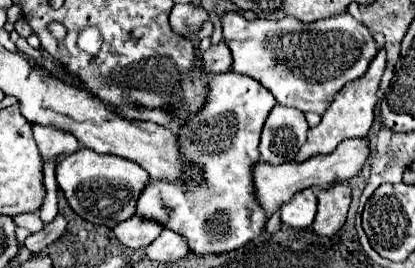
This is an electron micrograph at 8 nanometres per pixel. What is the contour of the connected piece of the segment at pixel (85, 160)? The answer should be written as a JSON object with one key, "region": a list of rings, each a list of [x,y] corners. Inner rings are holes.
{"region":[[[80,147],[72,155],[60,157],[56,163],[56,181],[74,213],[94,225],[104,227],[114,227],[134,215],[136,199],[148,179],[148,173],[144,173],[140,165],[114,155],[100,155],[86,147]]]}

